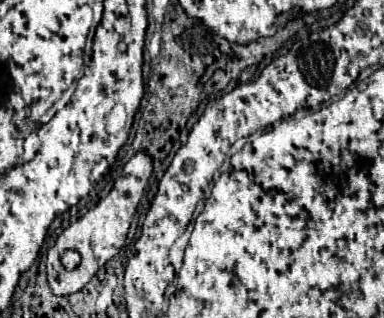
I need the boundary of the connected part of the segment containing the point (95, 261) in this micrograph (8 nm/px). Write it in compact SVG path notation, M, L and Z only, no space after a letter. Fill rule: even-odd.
M138 151L124 165L112 191L94 209L90 209L86 215L82 215L76 223L72 223L68 229L64 229L58 235L54 247L48 249L48 259L46 259L48 283L50 283L50 289L54 291L54 295L72 295L72 293L80 291L96 275L96 271L100 267L104 267L104 263L110 261L120 251L120 247L126 243L126 235L128 235L132 217L136 213L138 201L142 199L144 187L148 185L150 177L152 177L152 157L146 151ZM66 249L76 249L82 255L82 263L72 271L66 271L60 263L60 255Z

